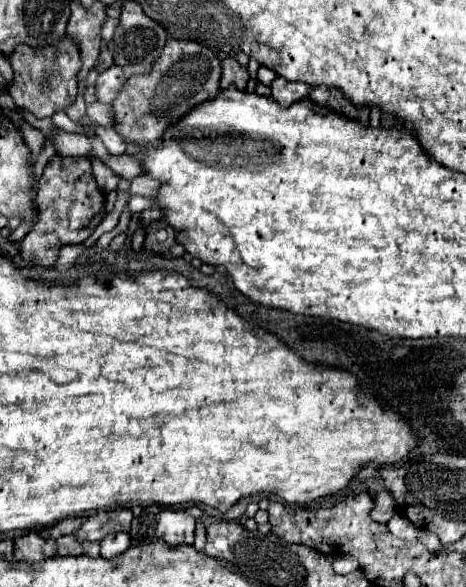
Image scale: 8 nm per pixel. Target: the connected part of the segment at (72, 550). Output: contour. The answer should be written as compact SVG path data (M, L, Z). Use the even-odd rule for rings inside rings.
M74 536L58 538L56 546L58 546L58 556L80 556L82 554L82 544Z

